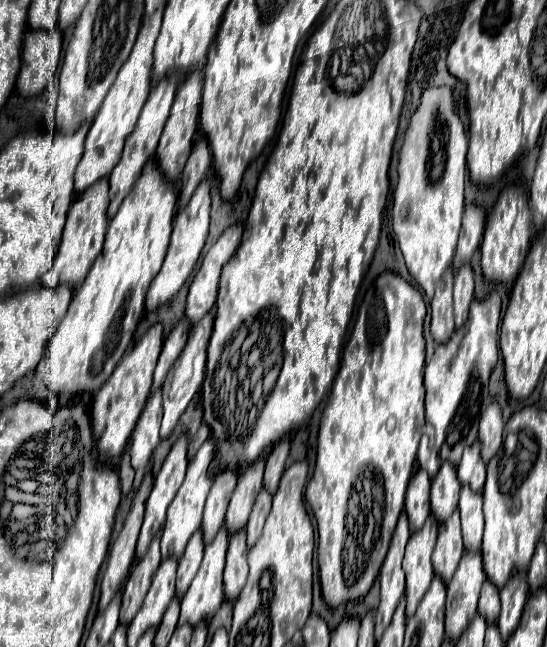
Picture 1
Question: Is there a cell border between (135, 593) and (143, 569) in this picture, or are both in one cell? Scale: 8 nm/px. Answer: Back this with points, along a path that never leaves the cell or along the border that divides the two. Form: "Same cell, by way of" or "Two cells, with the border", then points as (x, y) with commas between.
Same cell, by way of (137, 580)

